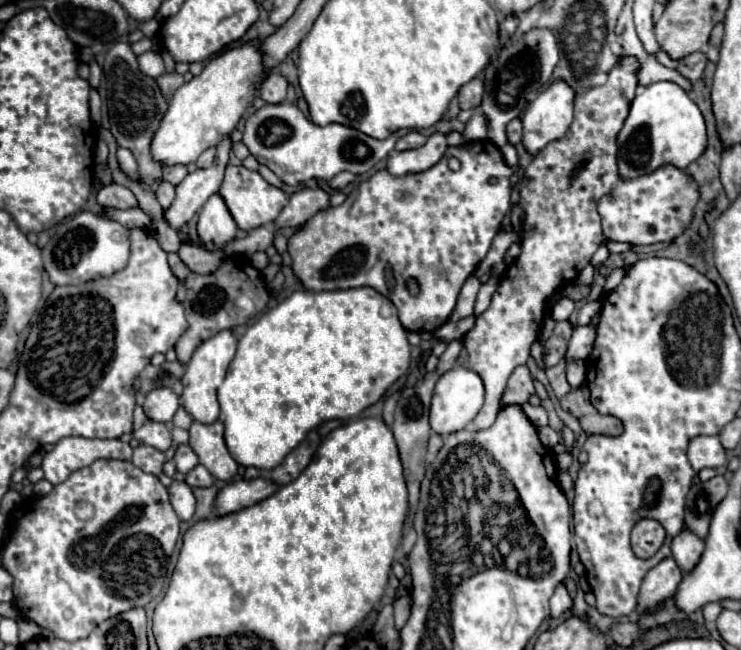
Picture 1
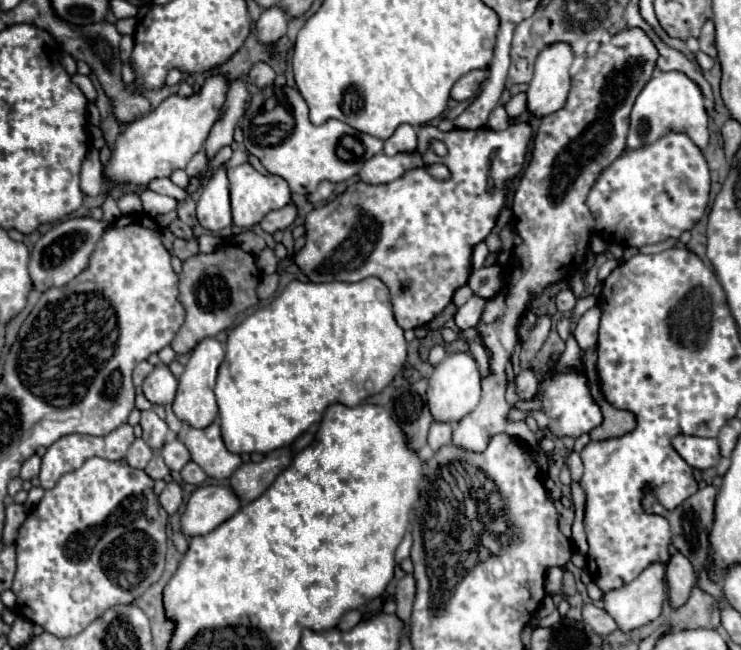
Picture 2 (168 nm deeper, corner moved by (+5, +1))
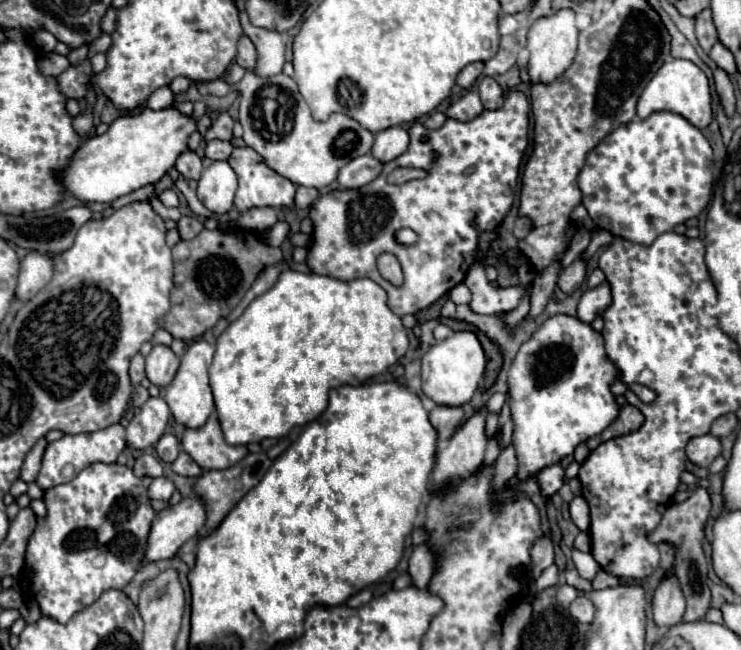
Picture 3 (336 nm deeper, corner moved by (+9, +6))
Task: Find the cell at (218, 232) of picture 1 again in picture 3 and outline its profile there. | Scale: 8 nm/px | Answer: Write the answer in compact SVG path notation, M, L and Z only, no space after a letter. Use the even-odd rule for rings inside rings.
M214 161L208 169L202 171L196 193L208 211L216 215L226 215L232 209L236 187L238 181L234 169L226 161Z

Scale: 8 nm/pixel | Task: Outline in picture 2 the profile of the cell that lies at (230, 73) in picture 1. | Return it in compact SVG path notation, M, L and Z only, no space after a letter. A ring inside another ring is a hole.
M212 74L204 80L200 92L188 98L172 94L142 120L128 124L116 140L112 158L104 166L104 180L110 180L112 184L132 182L136 186L146 186L154 178L170 176L176 168L186 168L190 158L204 148L204 142L220 116L222 104L226 102L228 84L224 74Z

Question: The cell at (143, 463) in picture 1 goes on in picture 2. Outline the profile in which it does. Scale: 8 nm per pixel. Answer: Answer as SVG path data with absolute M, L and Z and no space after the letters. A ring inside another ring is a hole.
M136 438L136 440L134 440L134 444L130 446L128 454L126 454L126 462L128 462L132 468L144 470L152 456L154 456L152 448L150 448L142 438Z

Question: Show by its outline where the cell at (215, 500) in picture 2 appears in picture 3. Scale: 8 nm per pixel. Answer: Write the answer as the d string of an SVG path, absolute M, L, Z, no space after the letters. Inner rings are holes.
M186 497L182 499L182 503L156 513L148 533L146 553L142 561L150 563L174 557L186 541L200 533L204 521L206 511L196 497Z

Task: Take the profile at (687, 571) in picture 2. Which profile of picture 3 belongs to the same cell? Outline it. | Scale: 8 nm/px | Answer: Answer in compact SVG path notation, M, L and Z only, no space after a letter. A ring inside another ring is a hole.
M666 577L660 581L652 599L652 619L658 627L672 627L682 623L684 599L676 577Z

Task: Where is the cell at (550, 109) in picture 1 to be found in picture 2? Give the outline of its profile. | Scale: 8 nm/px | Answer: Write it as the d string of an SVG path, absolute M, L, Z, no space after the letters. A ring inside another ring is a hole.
M552 44L540 52L534 66L534 78L528 86L528 112L546 118L566 104L570 90L570 64L574 56L568 44Z

